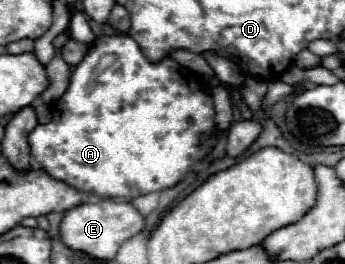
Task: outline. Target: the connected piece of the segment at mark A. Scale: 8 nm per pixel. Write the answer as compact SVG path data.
M115 34L115 36L99 36L93 44L93 48L89 50L89 54L75 66L73 74L71 74L71 84L65 90L65 94L57 100L57 112L53 114L49 124L41 124L37 126L31 134L29 134L29 146L31 146L31 156L39 162L41 168L45 168L53 178L71 184L77 190L101 196L101 198L123 198L123 200L131 200L149 192L159 192L165 188L175 186L191 168L191 160L201 160L203 156L207 156L207 152L211 152L213 144L215 144L215 136L207 136L203 132L211 132L211 128L215 126L215 110L213 110L213 100L209 94L205 94L201 88L197 88L195 98L193 100L193 88L187 82L187 76L181 70L181 82L179 82L179 70L181 66L171 60L171 58L163 58L159 62L151 62L139 48L139 44L135 40L131 40L131 36L127 34Z

